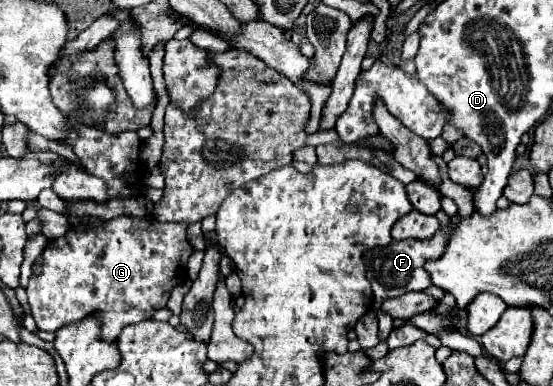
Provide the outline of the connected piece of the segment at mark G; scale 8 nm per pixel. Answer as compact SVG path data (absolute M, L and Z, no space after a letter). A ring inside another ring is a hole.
M120 216L110 222L104 222L102 228L82 228L72 226L66 238L50 240L44 250L42 272L30 276L28 300L32 306L32 316L40 330L56 332L68 324L80 322L84 318L100 318L100 338L104 342L116 342L120 330L128 324L136 324L154 316L156 310L164 308L170 296L170 290L186 280L186 262L194 248L186 238L186 222L160 224L154 216L132 218Z

